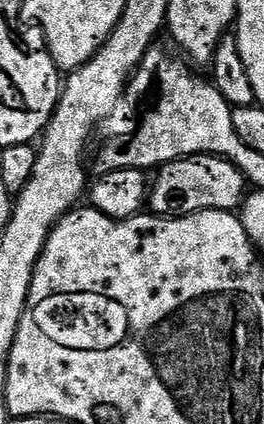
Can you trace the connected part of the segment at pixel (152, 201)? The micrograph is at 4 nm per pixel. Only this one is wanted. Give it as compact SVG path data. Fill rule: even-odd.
M184 156L181 160L172 160L156 169L155 175L148 185L147 208L154 216L172 218L174 216L190 216L203 210L219 210L233 212L240 209L247 195L245 175L229 160L221 156Z

